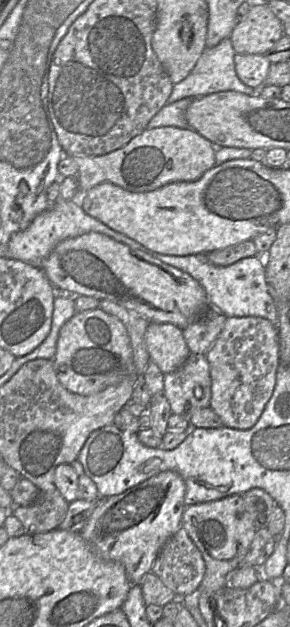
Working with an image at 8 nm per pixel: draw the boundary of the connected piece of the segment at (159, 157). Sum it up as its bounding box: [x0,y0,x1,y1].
[64,126,216,205]

